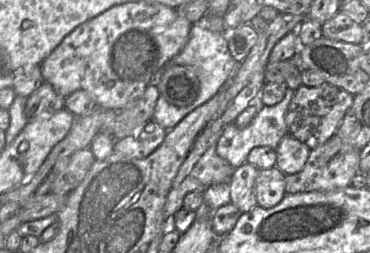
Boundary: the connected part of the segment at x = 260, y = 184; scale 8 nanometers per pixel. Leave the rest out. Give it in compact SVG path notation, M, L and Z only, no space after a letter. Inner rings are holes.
M276 166L259 170L255 194L257 205L263 208L276 206L286 194L286 175Z

